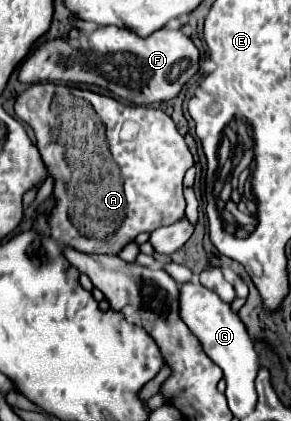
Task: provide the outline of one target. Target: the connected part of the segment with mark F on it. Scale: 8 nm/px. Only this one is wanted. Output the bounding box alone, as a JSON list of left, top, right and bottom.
[16,21,200,106]

